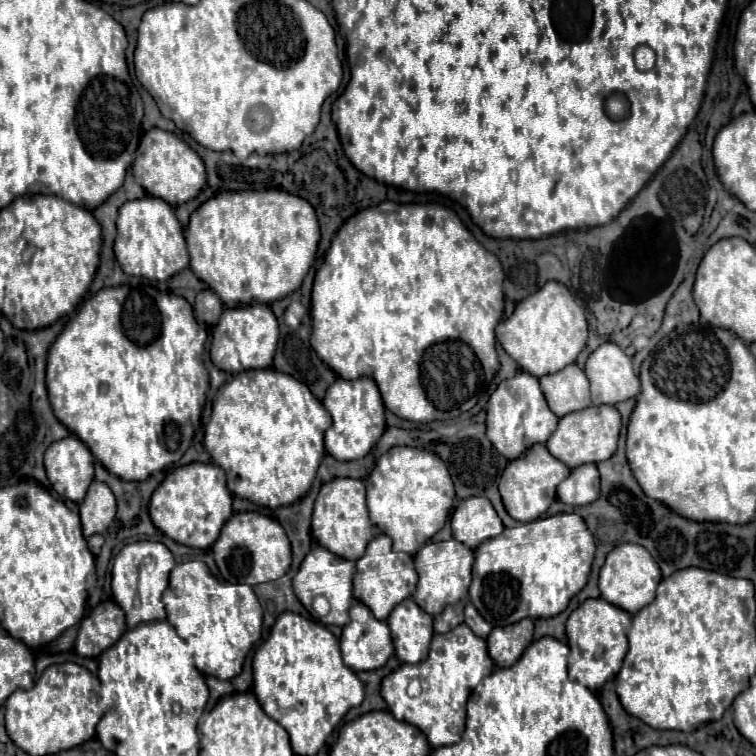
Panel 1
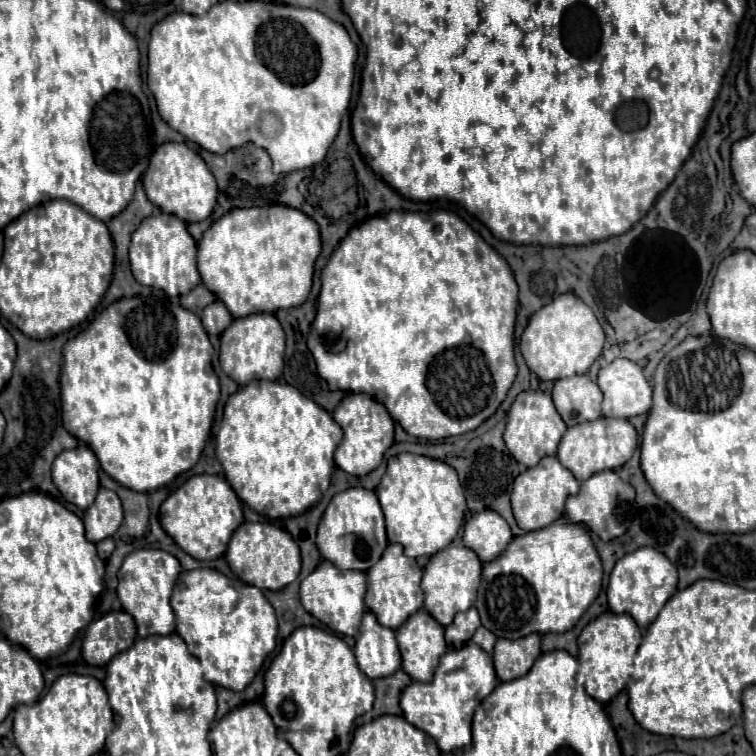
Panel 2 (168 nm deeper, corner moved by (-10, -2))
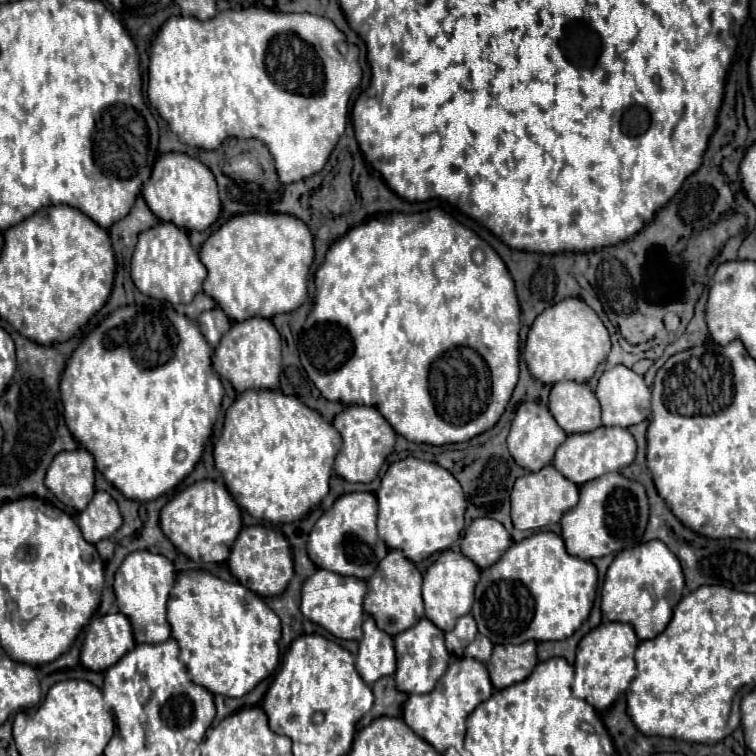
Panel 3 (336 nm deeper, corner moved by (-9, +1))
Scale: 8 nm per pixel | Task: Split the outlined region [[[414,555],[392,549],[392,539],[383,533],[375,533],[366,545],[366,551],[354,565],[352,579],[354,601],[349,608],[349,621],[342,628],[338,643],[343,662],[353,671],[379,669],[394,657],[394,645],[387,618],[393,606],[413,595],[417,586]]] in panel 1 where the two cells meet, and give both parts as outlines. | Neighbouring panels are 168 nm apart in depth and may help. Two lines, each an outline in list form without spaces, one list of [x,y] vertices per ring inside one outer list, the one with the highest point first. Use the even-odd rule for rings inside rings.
[[[375,533],[374,539],[366,545],[366,551],[354,565],[352,579],[353,596],[369,607],[376,619],[387,620],[393,606],[413,595],[417,586],[414,569],[414,555],[392,549],[392,539],[383,533]]]
[[[354,599],[349,608],[349,621],[342,627],[338,643],[343,662],[353,671],[372,671],[379,669],[394,657],[394,645],[391,630],[386,620],[376,619],[373,612],[362,601]]]

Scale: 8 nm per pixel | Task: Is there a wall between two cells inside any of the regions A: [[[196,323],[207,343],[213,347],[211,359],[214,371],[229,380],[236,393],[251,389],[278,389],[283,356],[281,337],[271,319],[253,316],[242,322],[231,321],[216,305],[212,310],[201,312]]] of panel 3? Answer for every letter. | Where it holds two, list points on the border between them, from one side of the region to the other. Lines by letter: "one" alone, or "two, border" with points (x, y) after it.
A: two, border (233, 321), (228, 330), (219, 339), (215, 349)

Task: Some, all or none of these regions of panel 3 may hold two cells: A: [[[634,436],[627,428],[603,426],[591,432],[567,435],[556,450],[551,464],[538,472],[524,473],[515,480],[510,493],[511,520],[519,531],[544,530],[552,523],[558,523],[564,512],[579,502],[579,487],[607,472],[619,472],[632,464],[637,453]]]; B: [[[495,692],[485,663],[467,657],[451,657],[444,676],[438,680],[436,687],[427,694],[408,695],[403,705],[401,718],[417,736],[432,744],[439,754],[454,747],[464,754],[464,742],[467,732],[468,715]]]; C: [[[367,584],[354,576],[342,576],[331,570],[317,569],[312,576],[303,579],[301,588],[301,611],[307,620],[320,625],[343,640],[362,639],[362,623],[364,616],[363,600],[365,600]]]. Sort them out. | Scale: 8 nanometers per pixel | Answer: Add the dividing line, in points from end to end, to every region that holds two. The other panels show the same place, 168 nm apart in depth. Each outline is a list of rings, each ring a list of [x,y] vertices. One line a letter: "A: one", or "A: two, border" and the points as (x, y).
A: two, border (551, 464), (565, 475), (578, 487)
B: one
C: one

